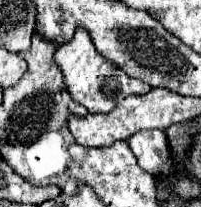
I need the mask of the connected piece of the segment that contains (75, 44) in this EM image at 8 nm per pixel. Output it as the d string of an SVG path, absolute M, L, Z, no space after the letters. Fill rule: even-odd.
M77 29L73 39L63 43L55 51L55 63L63 71L71 97L75 101L83 103L89 113L107 113L113 109L115 103L123 101L125 97L143 95L143 93L151 91L151 87L147 83L141 83L139 79L131 79L127 73L123 73L123 69L119 69L111 61L103 59L103 55L97 53L97 49L85 29Z

